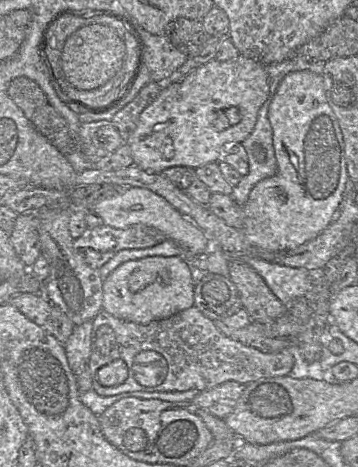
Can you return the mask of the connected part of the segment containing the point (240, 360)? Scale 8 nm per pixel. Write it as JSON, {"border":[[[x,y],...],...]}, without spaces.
{"border":[[[195,306],[181,311],[170,318],[151,322],[147,325],[140,325],[133,322],[123,321],[115,318],[109,313],[101,310],[92,320],[93,328],[91,333],[91,353],[88,360],[88,366],[91,371],[92,389],[100,396],[108,397],[127,392],[184,392],[196,389],[200,392],[209,390],[225,382],[238,382],[242,385],[258,381],[264,378],[274,378],[290,375],[294,367],[294,356],[289,348],[283,349],[277,353],[263,353],[255,348],[245,346],[230,337],[223,335],[214,325],[213,321],[206,318]]]}

